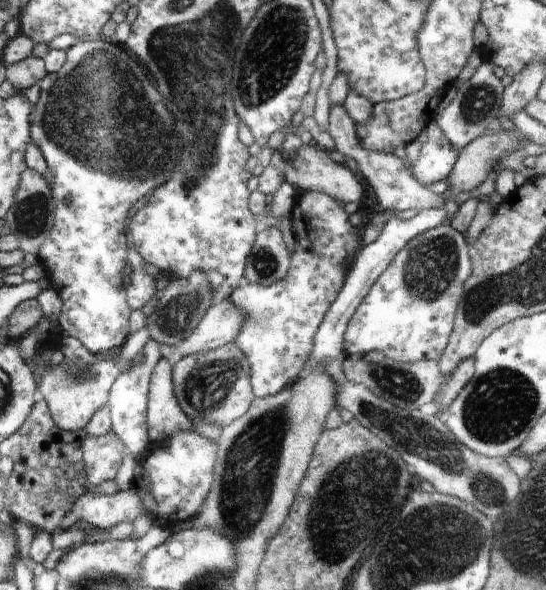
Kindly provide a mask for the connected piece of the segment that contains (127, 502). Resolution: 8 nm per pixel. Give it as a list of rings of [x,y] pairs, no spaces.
[[[133,489],[109,495],[95,494],[90,490],[73,503],[73,509],[64,517],[63,527],[57,531],[72,527],[78,521],[106,530],[123,521],[133,522],[138,516],[149,517],[155,522],[155,517],[145,509]]]

